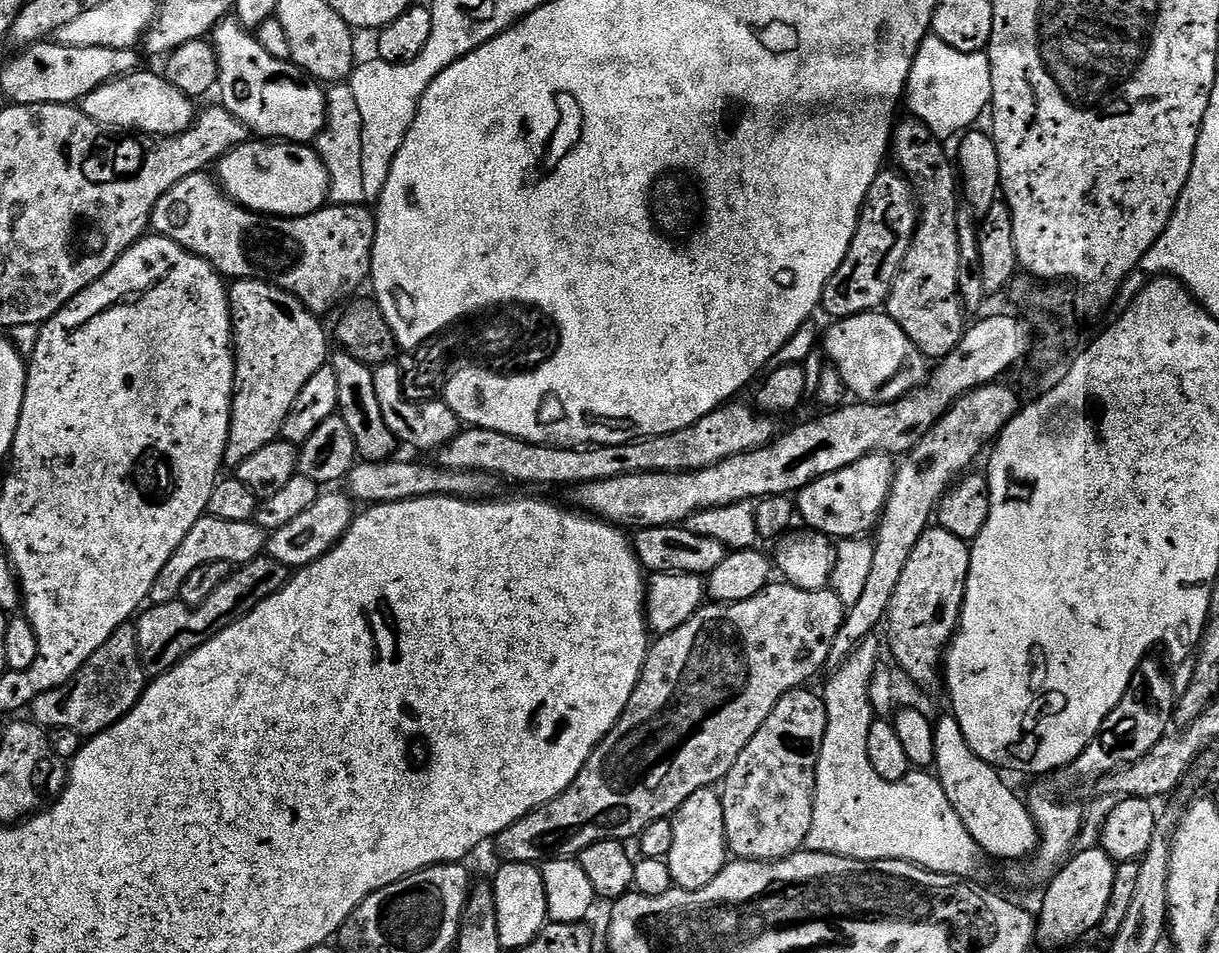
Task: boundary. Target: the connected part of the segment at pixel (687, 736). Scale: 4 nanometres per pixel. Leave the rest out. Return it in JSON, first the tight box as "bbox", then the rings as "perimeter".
{"bbox":[494,582,846,864],"perimeter":[[[769,582],[762,591],[754,594],[754,598],[746,598],[742,602],[705,603],[686,623],[678,626],[678,630],[659,637],[649,647],[648,657],[642,666],[642,674],[638,678],[638,686],[634,686],[634,694],[630,694],[630,702],[626,702],[626,710],[608,731],[606,738],[602,738],[602,742],[590,754],[590,758],[586,762],[586,766],[582,766],[578,778],[574,778],[574,782],[570,782],[568,789],[562,794],[558,794],[558,798],[546,802],[541,808],[534,809],[518,822],[506,826],[506,830],[502,830],[494,837],[494,845],[496,844],[497,850],[500,851],[499,859],[501,861],[536,864],[560,857],[579,857],[580,852],[586,850],[586,846],[590,846],[594,842],[603,840],[628,842],[631,836],[632,839],[639,837],[640,833],[646,830],[646,826],[650,826],[650,822],[663,820],[675,814],[682,806],[682,802],[686,802],[686,798],[690,798],[690,794],[703,788],[712,788],[723,781],[724,777],[728,775],[730,766],[734,766],[734,762],[738,762],[738,754],[742,754],[742,750],[746,750],[750,738],[754,738],[754,734],[758,734],[762,722],[766,722],[766,718],[770,718],[770,710],[774,710],[774,706],[778,706],[780,699],[790,690],[805,687],[809,683],[808,679],[820,667],[823,669],[827,665],[832,643],[844,621],[846,611],[844,604],[838,598],[838,594],[834,594],[828,588],[806,590],[796,588],[795,585],[787,582],[776,583]]]}

